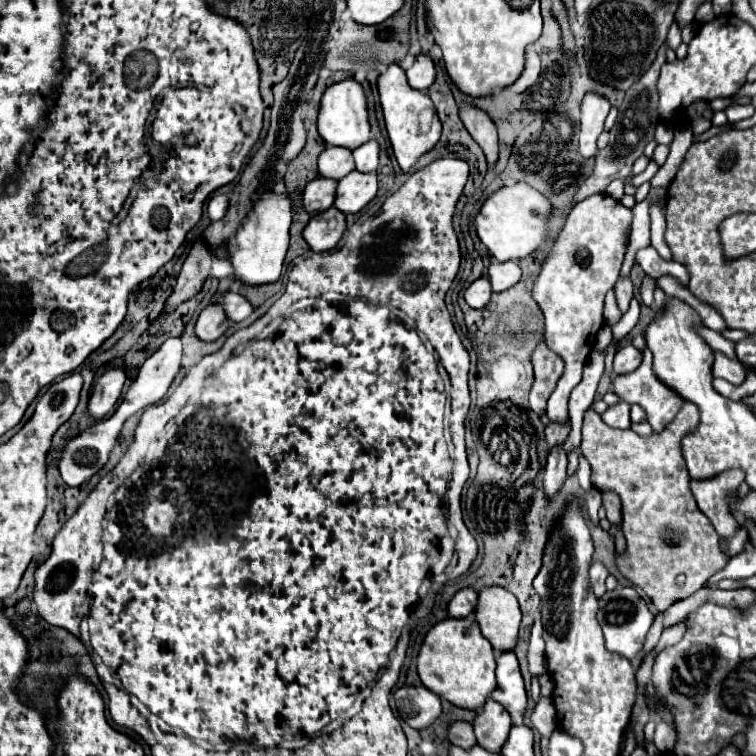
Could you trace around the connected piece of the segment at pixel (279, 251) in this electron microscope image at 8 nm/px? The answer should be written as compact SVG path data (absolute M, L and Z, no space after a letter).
M268 191L256 201L250 217L244 221L244 225L234 235L238 249L230 253L230 261L234 267L234 277L238 281L248 283L248 285L278 281L282 273L282 261L288 249L290 221L292 221L292 213L290 213L290 199L286 193Z

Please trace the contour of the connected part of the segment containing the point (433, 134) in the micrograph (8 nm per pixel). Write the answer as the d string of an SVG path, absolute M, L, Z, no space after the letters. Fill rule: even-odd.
M390 65L388 71L378 77L378 91L380 91L380 103L382 103L384 121L386 121L386 129L388 129L388 137L390 137L394 155L396 155L402 171L408 173L416 165L416 161L440 141L440 131L442 131L440 117L434 109L432 99L428 99L426 93L416 91L414 87L408 85L406 73L400 65ZM420 115L432 115L430 129L422 129Z

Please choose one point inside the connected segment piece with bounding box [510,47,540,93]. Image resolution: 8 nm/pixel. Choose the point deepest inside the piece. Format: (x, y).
(531, 73)

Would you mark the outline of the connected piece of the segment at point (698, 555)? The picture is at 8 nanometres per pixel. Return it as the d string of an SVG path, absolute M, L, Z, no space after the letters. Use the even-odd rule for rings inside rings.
M684 403L674 421L662 433L654 433L652 437L639 436L632 429L612 429L602 421L602 417L594 409L588 409L584 415L580 451L592 465L592 483L600 491L616 491L622 499L622 531L626 535L628 547L624 555L616 555L618 569L626 579L638 585L652 599L658 611L668 609L678 599L690 597L708 581L710 575L724 569L730 561L728 555L720 551L720 536L709 519L700 511L690 491L690 475L684 467L684 457L680 451L684 435L692 433L692 429L696 429L696 423L700 423L700 409L696 407L696 403ZM666 533L672 533L676 543L666 543ZM678 573L684 573L688 577L684 587L678 587L674 581Z

